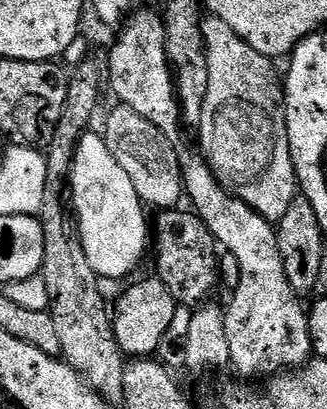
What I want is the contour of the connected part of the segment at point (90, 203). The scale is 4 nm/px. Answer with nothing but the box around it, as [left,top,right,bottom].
[69,132,149,281]

